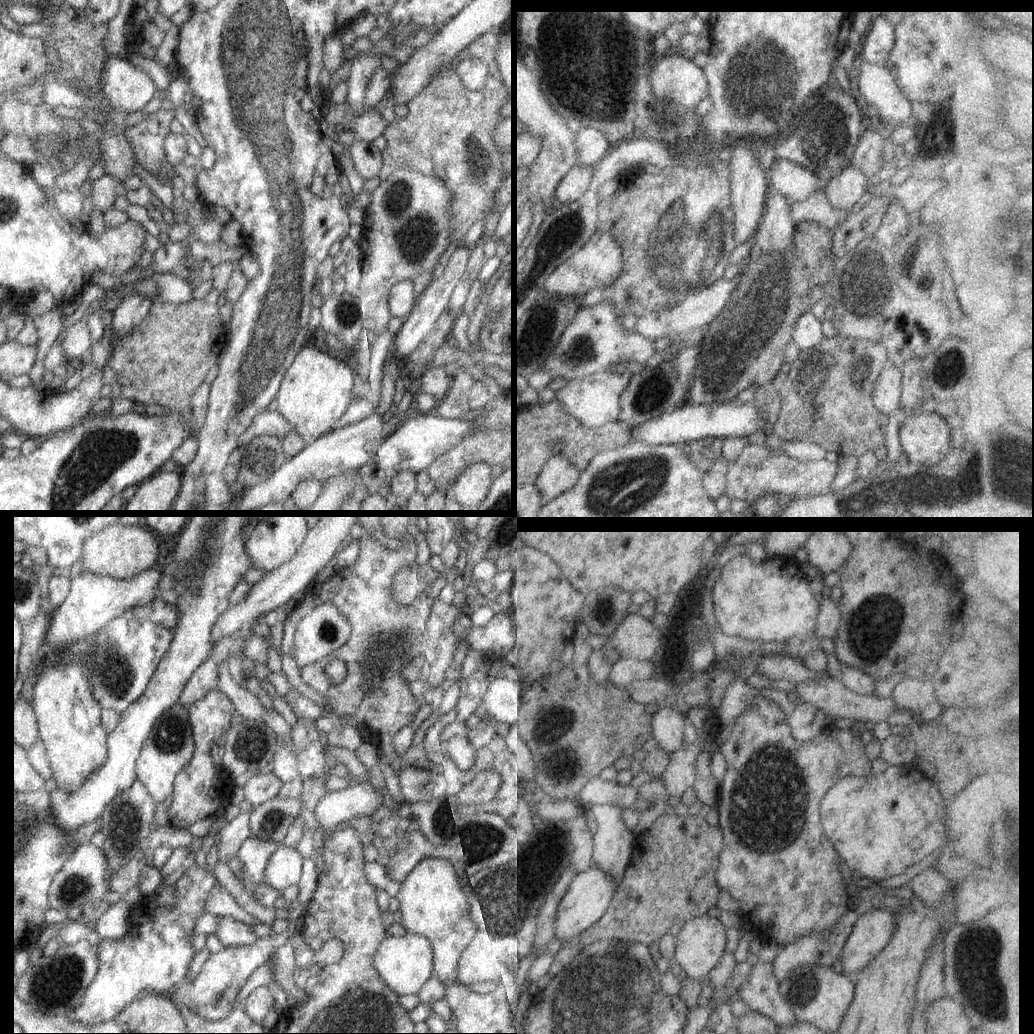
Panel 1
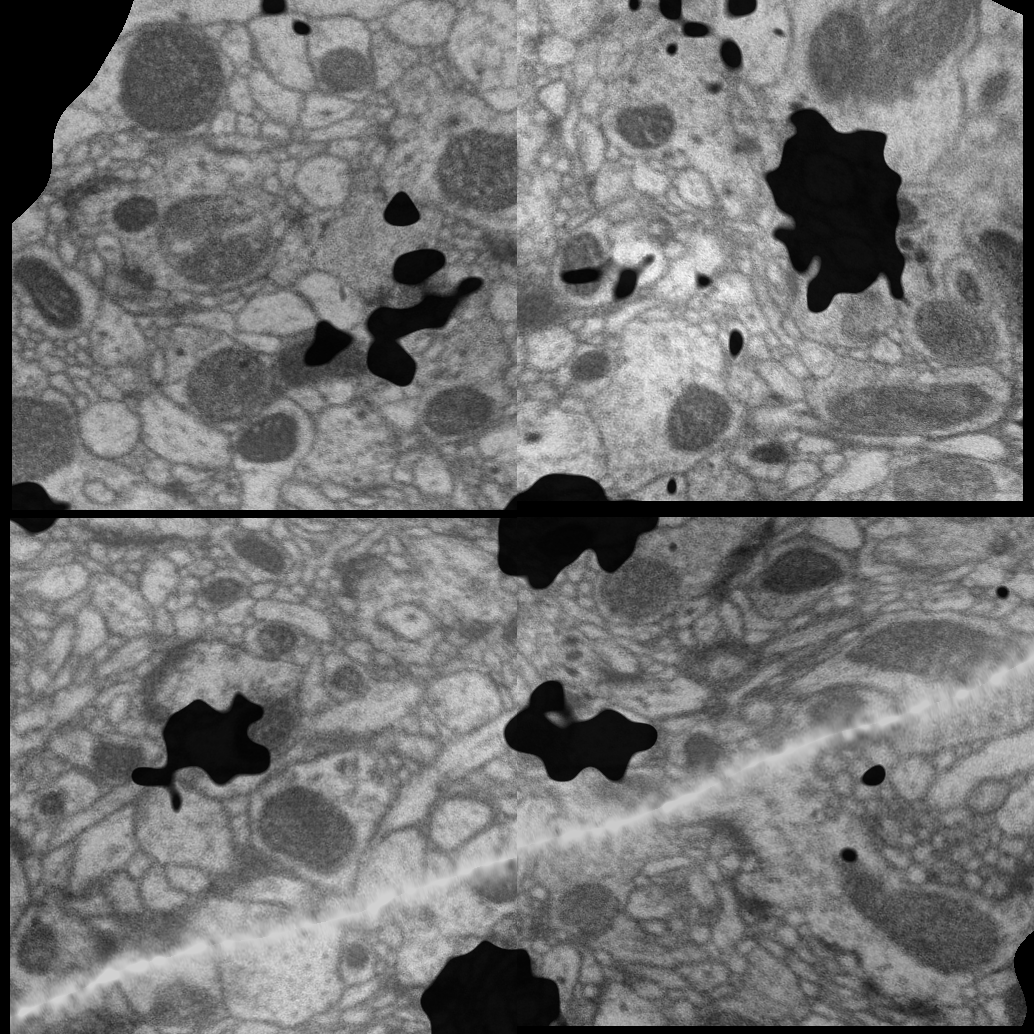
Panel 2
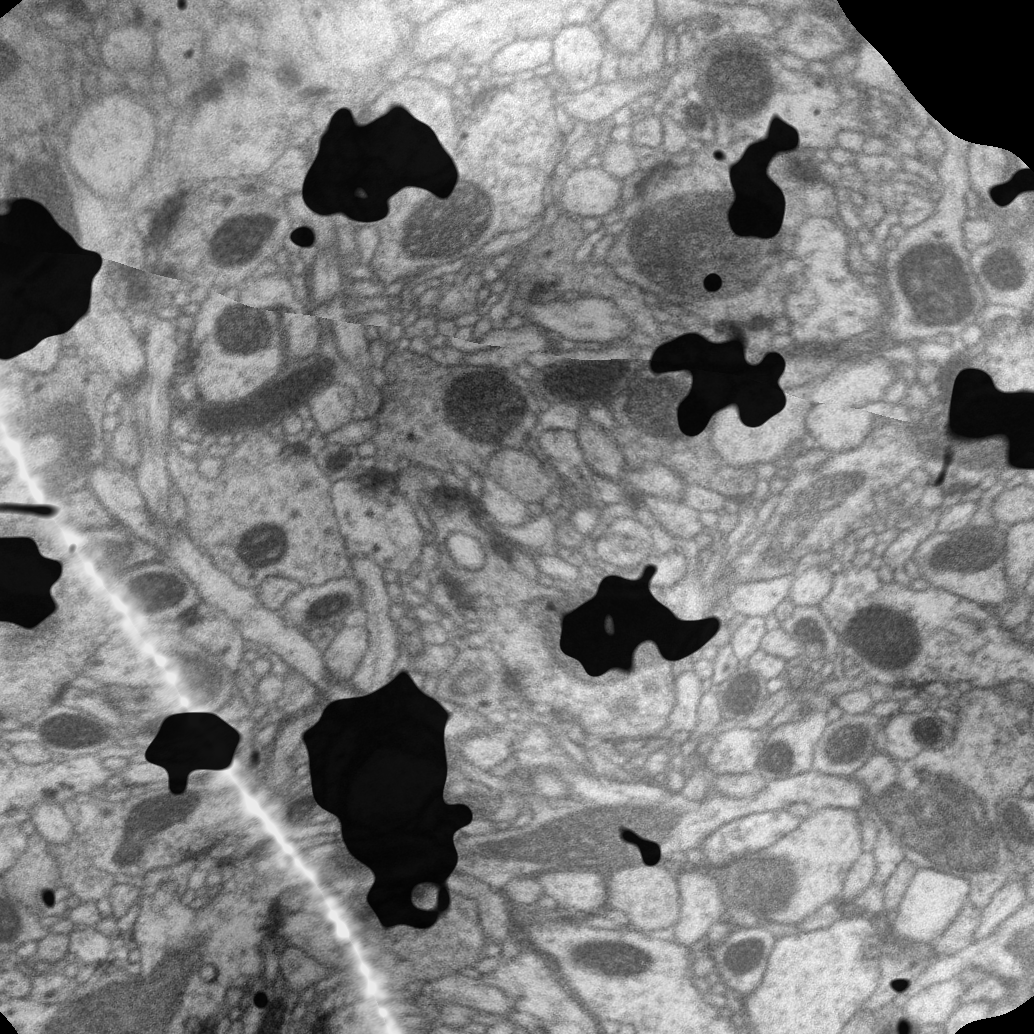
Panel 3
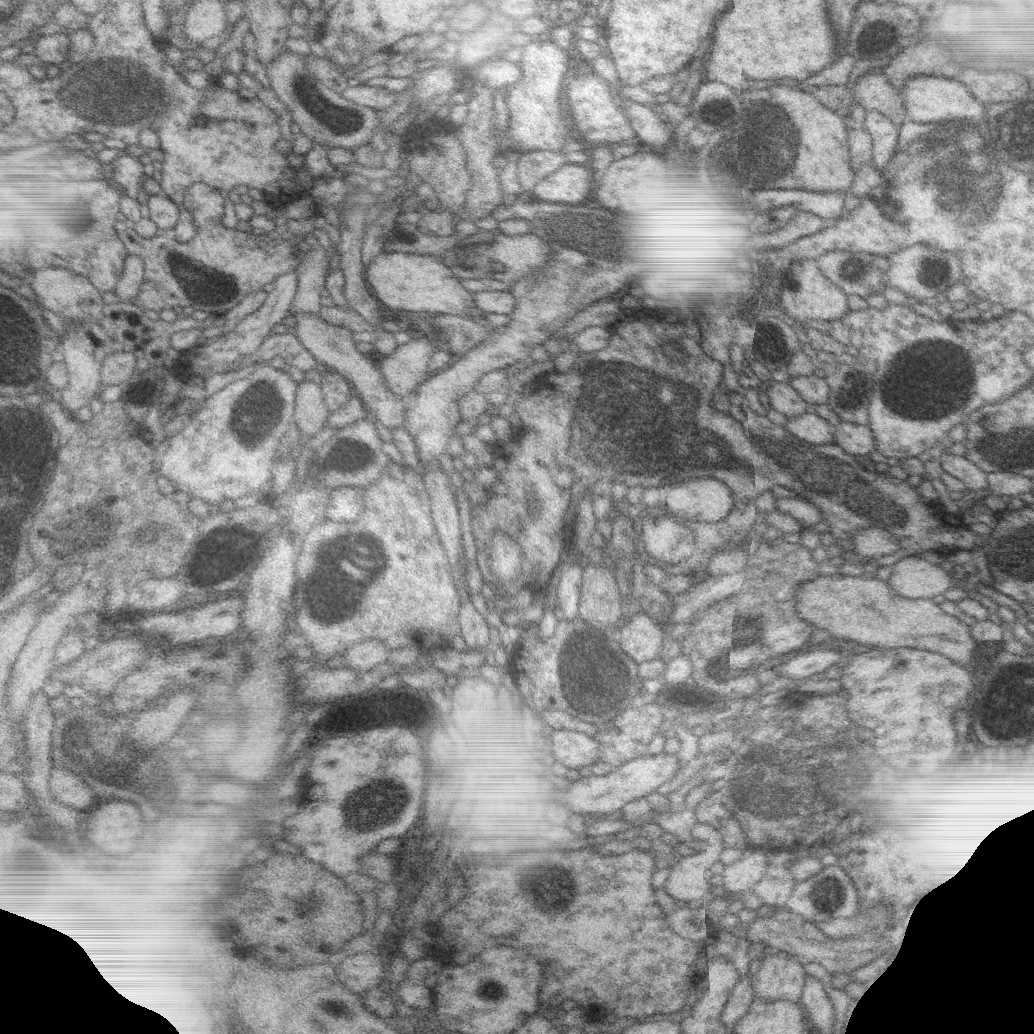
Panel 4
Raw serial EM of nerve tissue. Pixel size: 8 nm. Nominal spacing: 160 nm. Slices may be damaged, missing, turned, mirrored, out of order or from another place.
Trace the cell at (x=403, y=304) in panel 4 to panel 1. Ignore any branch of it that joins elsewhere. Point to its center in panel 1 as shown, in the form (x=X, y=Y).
(x=315, y=391)

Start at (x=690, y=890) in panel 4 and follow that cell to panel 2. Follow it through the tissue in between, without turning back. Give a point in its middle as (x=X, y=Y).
(x=326, y=182)

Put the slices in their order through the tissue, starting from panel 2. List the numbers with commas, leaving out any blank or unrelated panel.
2, 1, 3, 4

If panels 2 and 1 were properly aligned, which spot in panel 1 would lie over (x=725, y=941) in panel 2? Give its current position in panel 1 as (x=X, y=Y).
(x=148, y=202)

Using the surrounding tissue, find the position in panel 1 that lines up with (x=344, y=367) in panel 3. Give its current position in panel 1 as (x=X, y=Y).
(x=676, y=673)

